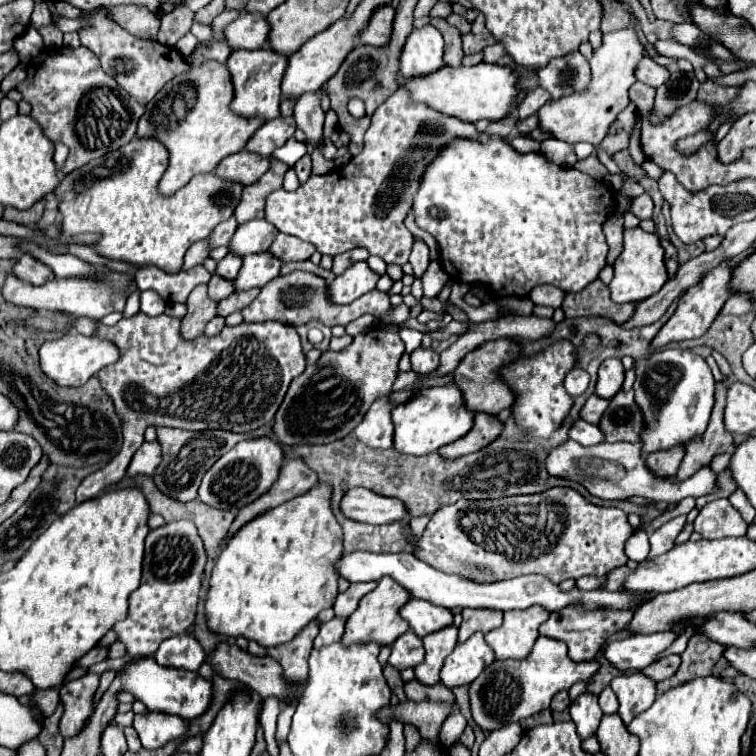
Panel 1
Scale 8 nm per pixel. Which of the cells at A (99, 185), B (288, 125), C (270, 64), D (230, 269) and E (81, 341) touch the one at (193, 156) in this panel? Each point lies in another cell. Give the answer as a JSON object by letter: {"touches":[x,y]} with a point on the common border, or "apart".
{"A":{"touches":[166,167]},"B":{"touches":[252,135]},"C":{"touches":[232,98]},"D":"apart","E":"apart"}

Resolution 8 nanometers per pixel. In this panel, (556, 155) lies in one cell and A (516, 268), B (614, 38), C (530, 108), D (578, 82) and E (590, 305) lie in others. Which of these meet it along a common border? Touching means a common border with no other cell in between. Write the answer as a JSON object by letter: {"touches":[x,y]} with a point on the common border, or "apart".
{"A":{"touches":[553,161]},"B":{"touches":[562,140]},"C":"apart","D":"apart","E":"apart"}

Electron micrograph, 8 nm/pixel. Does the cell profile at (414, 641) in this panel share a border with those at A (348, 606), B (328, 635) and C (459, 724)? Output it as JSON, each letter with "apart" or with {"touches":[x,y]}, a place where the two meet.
{"A":"apart","B":"apart","C":"apart"}

